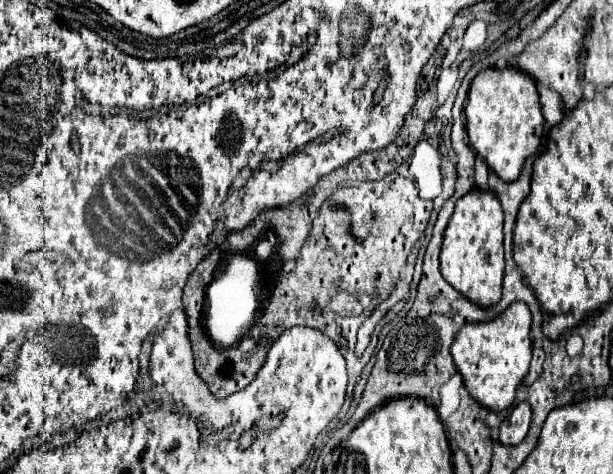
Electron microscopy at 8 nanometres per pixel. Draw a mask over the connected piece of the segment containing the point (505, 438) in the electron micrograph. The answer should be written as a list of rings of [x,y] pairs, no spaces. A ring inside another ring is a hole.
[[[519,403],[511,415],[501,423],[499,427],[499,443],[501,445],[519,445],[527,431],[529,431],[529,425],[531,425],[531,407],[529,403]]]

